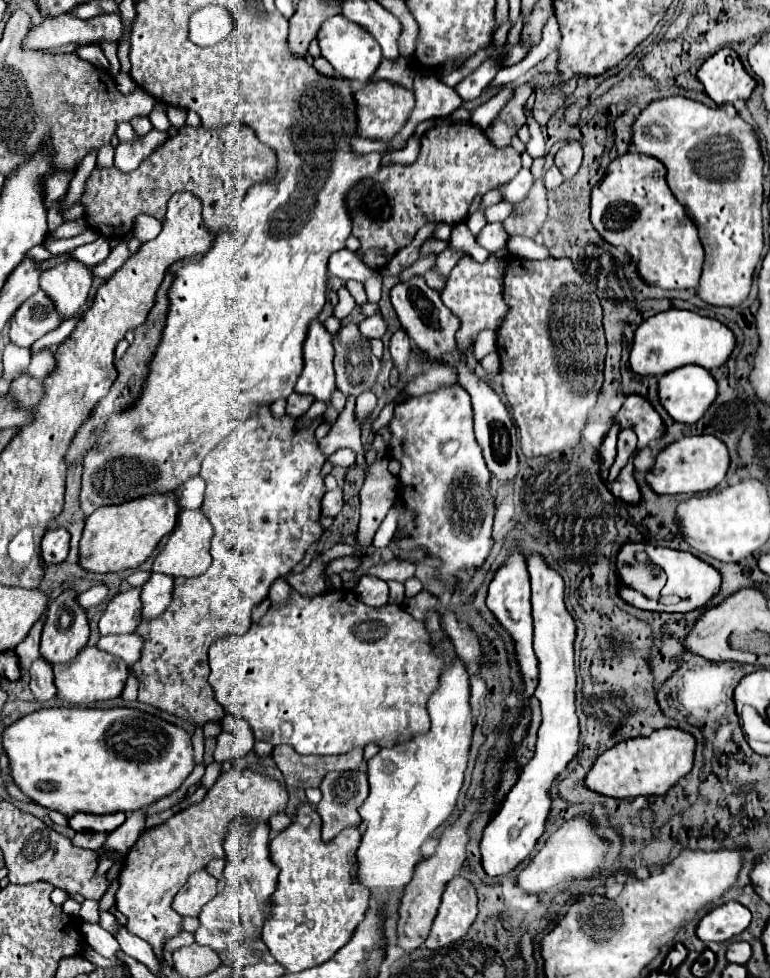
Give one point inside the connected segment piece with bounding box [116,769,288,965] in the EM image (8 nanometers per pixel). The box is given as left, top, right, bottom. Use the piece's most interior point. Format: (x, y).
(159, 863)

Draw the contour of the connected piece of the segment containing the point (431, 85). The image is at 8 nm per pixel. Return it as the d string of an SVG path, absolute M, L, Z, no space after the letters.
M420 71L414 77L414 93L416 107L412 111L412 117L408 119L408 125L394 137L394 141L408 141L420 121L446 117L462 105L462 97L456 93L454 87L448 87L438 77L426 71Z

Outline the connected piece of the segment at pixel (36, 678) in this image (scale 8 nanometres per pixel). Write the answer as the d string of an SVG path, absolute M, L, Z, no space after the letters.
M36 659L32 663L32 667L30 667L30 689L36 697L36 701L48 701L56 695L52 665L48 661Z

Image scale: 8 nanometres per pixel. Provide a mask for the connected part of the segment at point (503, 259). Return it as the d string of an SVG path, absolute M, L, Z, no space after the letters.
M502 247L496 253L490 253L490 257L484 263L478 263L472 255L462 255L458 263L454 265L446 287L442 289L442 303L460 319L460 329L456 333L456 349L458 353L466 353L472 343L476 343L478 335L488 329L488 331L498 331L498 325L506 319L508 305L504 299L504 273L508 265L508 247Z

